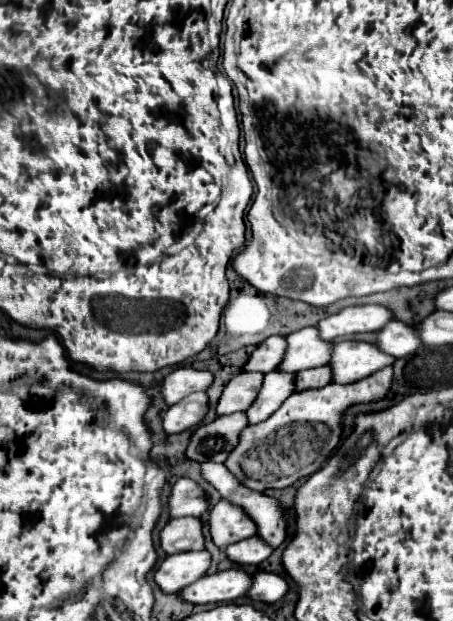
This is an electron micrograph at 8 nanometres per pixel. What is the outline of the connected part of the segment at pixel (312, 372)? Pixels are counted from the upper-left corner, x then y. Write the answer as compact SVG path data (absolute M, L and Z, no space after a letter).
M328 365L318 369L308 369L304 373L296 373L294 377L294 391L306 391L306 389L320 389L328 385L332 379L332 371Z

